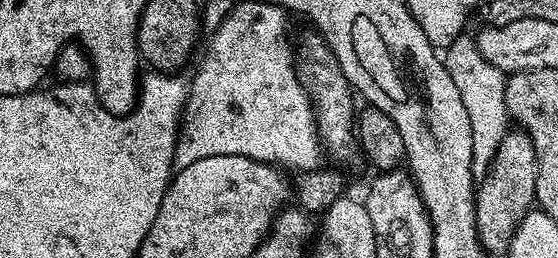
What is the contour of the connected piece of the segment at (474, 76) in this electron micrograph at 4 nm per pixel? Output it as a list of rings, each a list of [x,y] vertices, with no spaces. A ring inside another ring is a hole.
[[[473,36],[458,37],[444,49],[444,60],[448,75],[452,75],[452,83],[460,90],[460,99],[464,99],[464,107],[468,110],[468,120],[472,123],[472,167],[475,178],[486,176],[490,165],[494,162],[496,147],[500,147],[500,139],[511,128],[510,113],[506,109],[506,78],[484,55],[480,55],[478,42]]]

